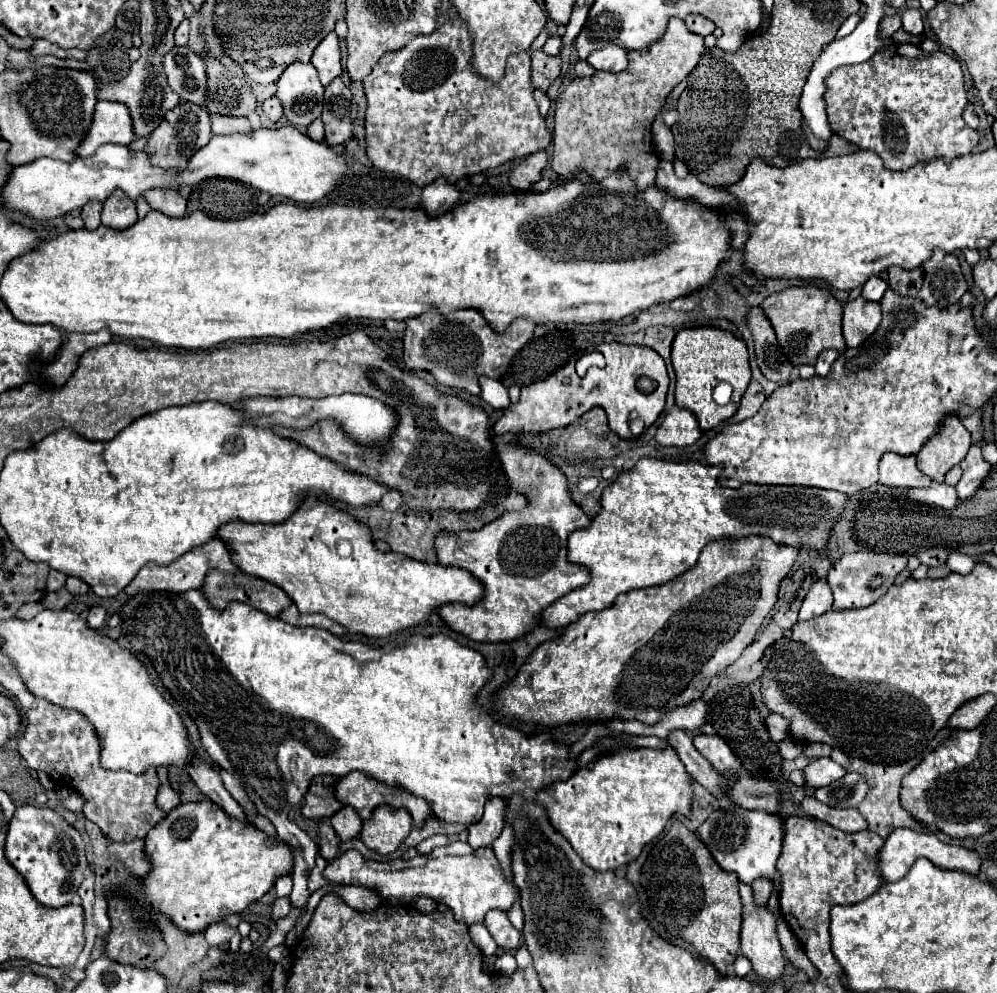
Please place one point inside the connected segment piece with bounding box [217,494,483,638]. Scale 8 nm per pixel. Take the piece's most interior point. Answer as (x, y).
(325, 560)

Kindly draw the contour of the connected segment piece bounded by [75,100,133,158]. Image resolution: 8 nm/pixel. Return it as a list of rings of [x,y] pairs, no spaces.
[[[99,100],[95,104],[93,122],[83,142],[75,150],[77,156],[85,158],[97,150],[101,144],[123,144],[129,146],[133,142],[133,124],[129,118],[129,110],[117,102]]]

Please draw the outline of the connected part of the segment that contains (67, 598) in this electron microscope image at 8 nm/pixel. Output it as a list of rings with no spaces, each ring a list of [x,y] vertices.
[[[61,588],[61,590],[57,590],[57,592],[49,592],[43,600],[41,600],[41,604],[45,606],[45,608],[49,608],[49,610],[59,610],[59,608],[65,608],[65,606],[69,606],[73,602],[73,596],[65,590],[65,588]]]

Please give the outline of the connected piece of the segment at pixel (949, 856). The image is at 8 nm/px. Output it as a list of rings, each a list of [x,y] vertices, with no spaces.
[[[899,828],[885,840],[885,846],[879,852],[881,874],[885,876],[887,882],[897,882],[899,878],[903,878],[909,872],[913,862],[921,856],[929,858],[937,868],[943,868],[943,870],[957,870],[959,868],[959,870],[973,872],[973,874],[979,874],[979,870],[981,870],[981,858],[975,850],[953,846],[953,844],[943,844],[941,840],[937,840],[935,834],[923,834],[923,832],[915,832],[909,828]]]

